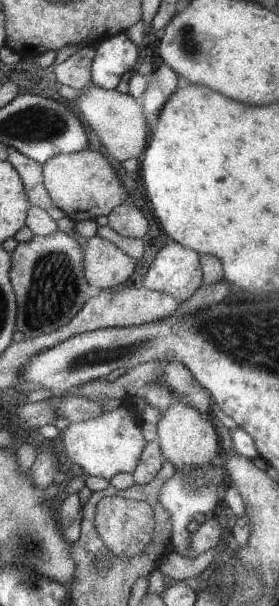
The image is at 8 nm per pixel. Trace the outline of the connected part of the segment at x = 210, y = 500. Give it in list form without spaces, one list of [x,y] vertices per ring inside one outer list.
[[[194,467],[189,471],[178,470],[161,486],[164,486],[164,511],[169,515],[170,548],[183,556],[189,542],[186,526],[196,514],[209,514],[217,503],[217,489],[221,483],[206,478],[206,484],[198,490],[182,488],[188,476],[200,476],[202,470]]]

